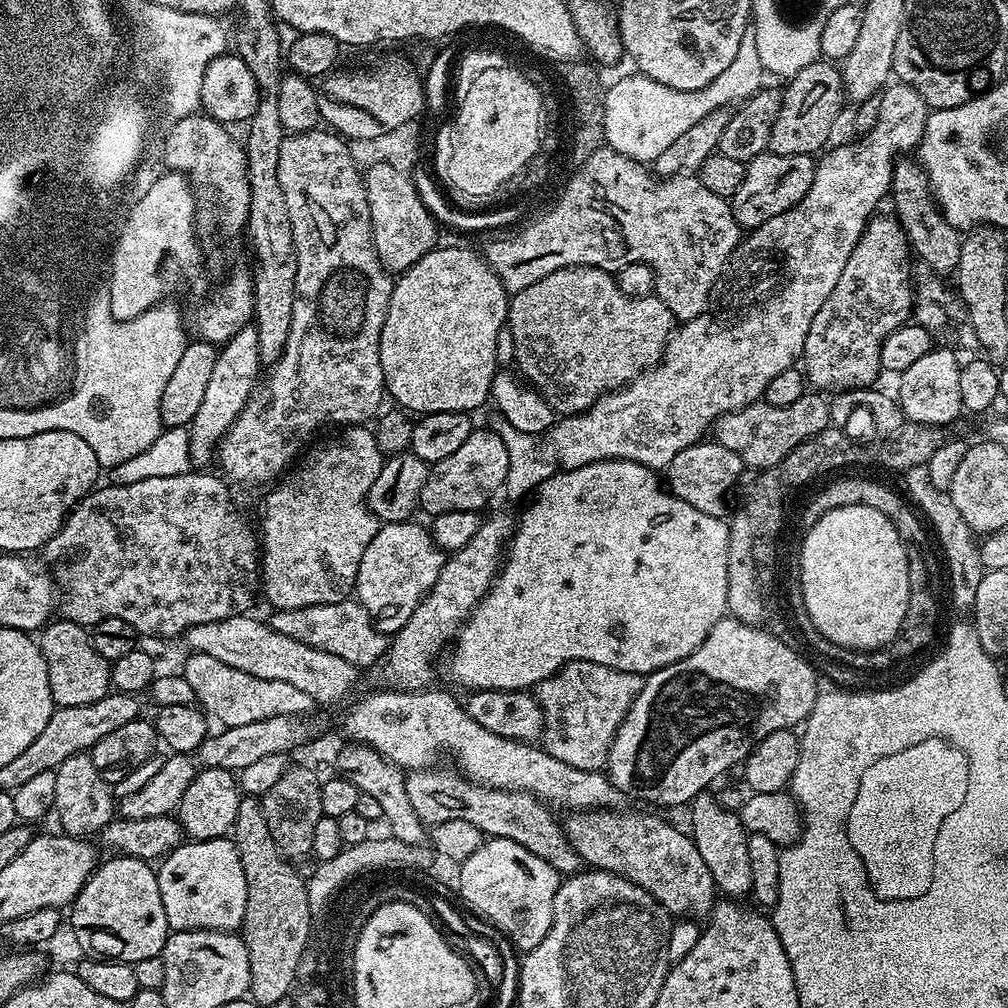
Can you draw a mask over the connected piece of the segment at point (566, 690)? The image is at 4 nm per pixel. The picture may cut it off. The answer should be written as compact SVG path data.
M571 660L562 668L555 669L551 674L539 681L534 695L540 701L540 709L544 711L544 734L542 747L558 762L566 762L566 766L578 766L578 770L587 772L601 771L608 763L610 746L614 742L614 734L618 726L626 718L634 698L642 690L645 677L638 672L623 672L610 666L598 666L598 662Z

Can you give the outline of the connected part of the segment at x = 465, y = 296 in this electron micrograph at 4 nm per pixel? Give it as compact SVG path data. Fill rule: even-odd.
M437 246L428 252L414 266L395 277L390 294L390 302L386 310L386 322L382 326L380 339L380 361L384 375L384 387L387 395L397 400L401 409L412 414L427 414L430 412L467 412L475 413L475 408L480 408L489 399L492 390L492 380L498 371L496 363L496 347L498 346L498 330L502 330L508 323L508 301L510 295L500 281L500 275L485 260L479 251L471 252L468 248L443 248Z

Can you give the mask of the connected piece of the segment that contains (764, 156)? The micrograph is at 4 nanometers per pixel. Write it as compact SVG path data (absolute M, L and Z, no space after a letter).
M771 150L758 154L758 158L748 161L746 178L742 178L742 186L738 186L738 194L730 197L732 213L741 229L751 230L762 226L762 222L770 222L770 218L778 218L786 210L790 210L810 190L810 182L814 182L814 160L812 156L798 154L774 154Z

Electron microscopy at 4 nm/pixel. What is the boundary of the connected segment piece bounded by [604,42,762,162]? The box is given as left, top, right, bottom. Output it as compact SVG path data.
M758 42L744 44L744 48L738 46L734 62L730 62L730 66L710 82L710 86L697 92L674 90L643 74L631 75L622 77L617 84L607 85L604 93L604 138L607 147L641 162L653 162L696 122L701 122L711 112L727 109L728 104L749 100L762 87Z

